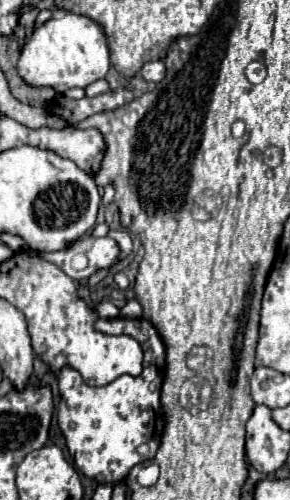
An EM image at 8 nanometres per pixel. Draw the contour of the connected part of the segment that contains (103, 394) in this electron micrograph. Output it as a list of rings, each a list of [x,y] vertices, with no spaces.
[[[112,318],[98,320],[98,330],[106,330],[108,334],[128,334],[132,336],[144,350],[144,370],[138,378],[120,376],[112,384],[102,388],[88,386],[78,372],[72,368],[64,368],[58,374],[58,426],[66,438],[68,452],[76,464],[76,468],[94,478],[98,484],[122,484],[130,470],[136,464],[152,460],[152,454],[140,454],[138,448],[146,444],[150,450],[158,450],[164,414],[160,406],[160,388],[164,380],[166,368],[166,352],[164,344],[156,332],[156,328],[146,318]]]

